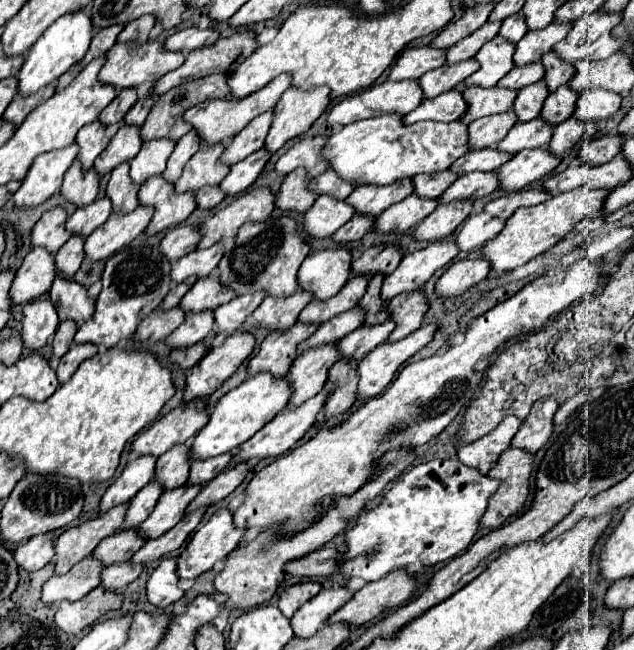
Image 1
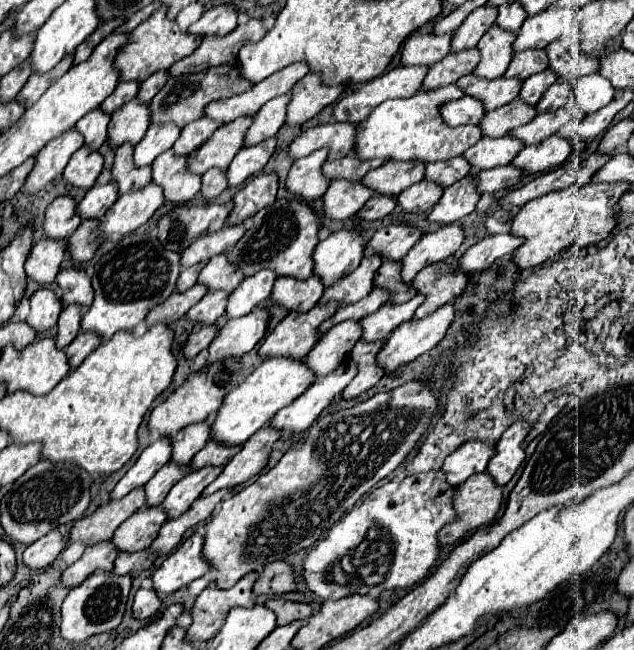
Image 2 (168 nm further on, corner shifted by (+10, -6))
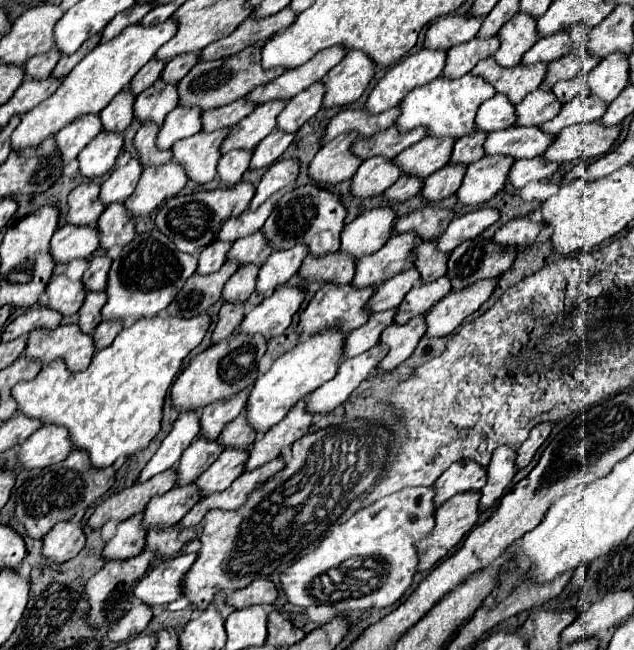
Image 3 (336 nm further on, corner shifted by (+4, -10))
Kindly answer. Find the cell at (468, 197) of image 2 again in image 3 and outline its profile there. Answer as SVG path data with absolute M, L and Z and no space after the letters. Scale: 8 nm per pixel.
M483 156L469 164L465 180L457 190L459 204L479 206L493 198L505 186L507 168L511 168L513 162L511 156Z

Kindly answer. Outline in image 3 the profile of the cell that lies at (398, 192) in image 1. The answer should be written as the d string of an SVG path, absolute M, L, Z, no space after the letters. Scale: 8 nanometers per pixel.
M425 136L423 140L419 140L419 144L403 150L395 158L395 164L401 166L403 174L415 174L425 178L449 162L453 144L455 140L439 140L437 136Z

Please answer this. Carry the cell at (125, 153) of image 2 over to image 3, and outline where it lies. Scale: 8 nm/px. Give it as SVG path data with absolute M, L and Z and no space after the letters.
M143 122L139 132L135 134L135 148L139 154L139 160L143 162L143 166L157 166L157 164L165 164L169 162L171 150L159 150L155 148L155 138L159 134L159 126L153 122Z

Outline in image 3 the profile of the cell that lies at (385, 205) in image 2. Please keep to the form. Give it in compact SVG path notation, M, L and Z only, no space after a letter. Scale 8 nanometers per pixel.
M401 174L399 180L391 188L387 188L385 198L389 202L403 202L403 200L407 200L411 196L417 196L421 192L421 188L423 188L423 180L421 178L409 176L409 174Z

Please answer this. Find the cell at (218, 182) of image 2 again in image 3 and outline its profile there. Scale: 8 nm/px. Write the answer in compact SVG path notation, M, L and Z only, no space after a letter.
M231 150L221 156L219 160L219 176L221 180L231 186L237 184L243 176L243 172L249 168L251 162L251 150Z

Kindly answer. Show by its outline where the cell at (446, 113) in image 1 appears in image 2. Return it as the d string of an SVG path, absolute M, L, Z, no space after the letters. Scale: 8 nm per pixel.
M471 96L457 98L453 102L445 102L439 108L439 116L445 124L463 126L463 124L477 124L485 116L485 108L479 100Z

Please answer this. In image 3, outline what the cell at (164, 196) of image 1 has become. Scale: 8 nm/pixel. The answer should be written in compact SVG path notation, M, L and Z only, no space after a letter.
M219 128L215 132L197 132L191 138L177 140L173 144L173 160L187 168L189 180L205 184L215 178L217 162L221 158L221 142L231 128Z

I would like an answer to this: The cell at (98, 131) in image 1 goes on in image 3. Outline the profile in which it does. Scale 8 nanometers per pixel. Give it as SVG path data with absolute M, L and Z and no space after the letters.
M129 88L119 92L119 96L115 96L115 100L111 100L111 104L103 108L103 112L99 114L103 128L123 132L133 120L133 104L135 104L135 96Z

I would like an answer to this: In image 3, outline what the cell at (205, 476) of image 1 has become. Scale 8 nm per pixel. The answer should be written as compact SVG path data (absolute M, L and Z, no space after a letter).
M243 414L237 416L235 420L231 420L231 424L227 424L219 436L219 442L229 448L243 448L249 450L251 444L255 442L255 432L251 432L251 428L247 428L247 420L243 420Z

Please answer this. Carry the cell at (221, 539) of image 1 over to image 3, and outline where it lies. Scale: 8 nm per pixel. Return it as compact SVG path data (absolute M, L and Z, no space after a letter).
M181 554L169 558L149 570L137 584L135 584L135 598L139 598L147 606L169 604L181 596L181 580L195 562L197 554Z

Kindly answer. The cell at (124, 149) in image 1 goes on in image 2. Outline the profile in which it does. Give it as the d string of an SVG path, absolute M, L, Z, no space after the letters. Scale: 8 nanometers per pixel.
M137 100L127 102L123 108L113 112L109 122L109 144L113 148L121 144L137 144L149 128L149 108Z

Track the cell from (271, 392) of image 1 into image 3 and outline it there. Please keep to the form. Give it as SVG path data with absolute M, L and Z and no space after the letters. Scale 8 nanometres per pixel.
M327 328L327 332L319 332L319 336L303 338L297 346L281 354L271 364L271 368L261 378L257 378L249 394L249 402L245 408L245 416L249 418L249 424L259 434L265 434L271 426L281 422L301 398L309 396L323 382L331 380L337 374L337 368L343 358L343 340L347 340L347 334L339 332L339 328Z

